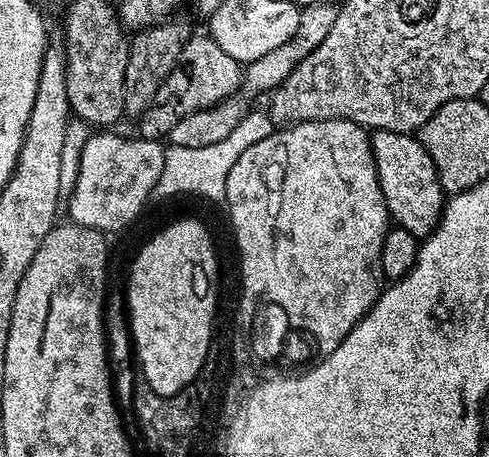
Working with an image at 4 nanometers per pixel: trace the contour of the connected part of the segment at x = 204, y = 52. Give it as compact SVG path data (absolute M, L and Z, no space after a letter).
M210 36L204 38L190 37L181 49L179 60L175 68L163 80L159 92L155 92L155 100L141 113L139 119L140 137L164 139L185 117L191 116L203 109L211 109L232 98L238 93L243 77L242 63L236 62L231 56L223 52Z

